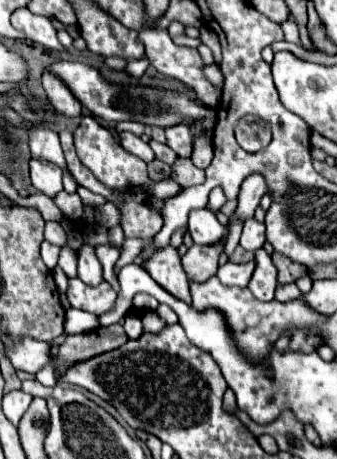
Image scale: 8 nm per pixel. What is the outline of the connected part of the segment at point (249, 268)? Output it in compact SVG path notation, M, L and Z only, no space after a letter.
M226 262L224 266L218 268L218 280L224 286L248 286L252 272L254 272L254 262L246 262L246 264L234 264L234 262Z

